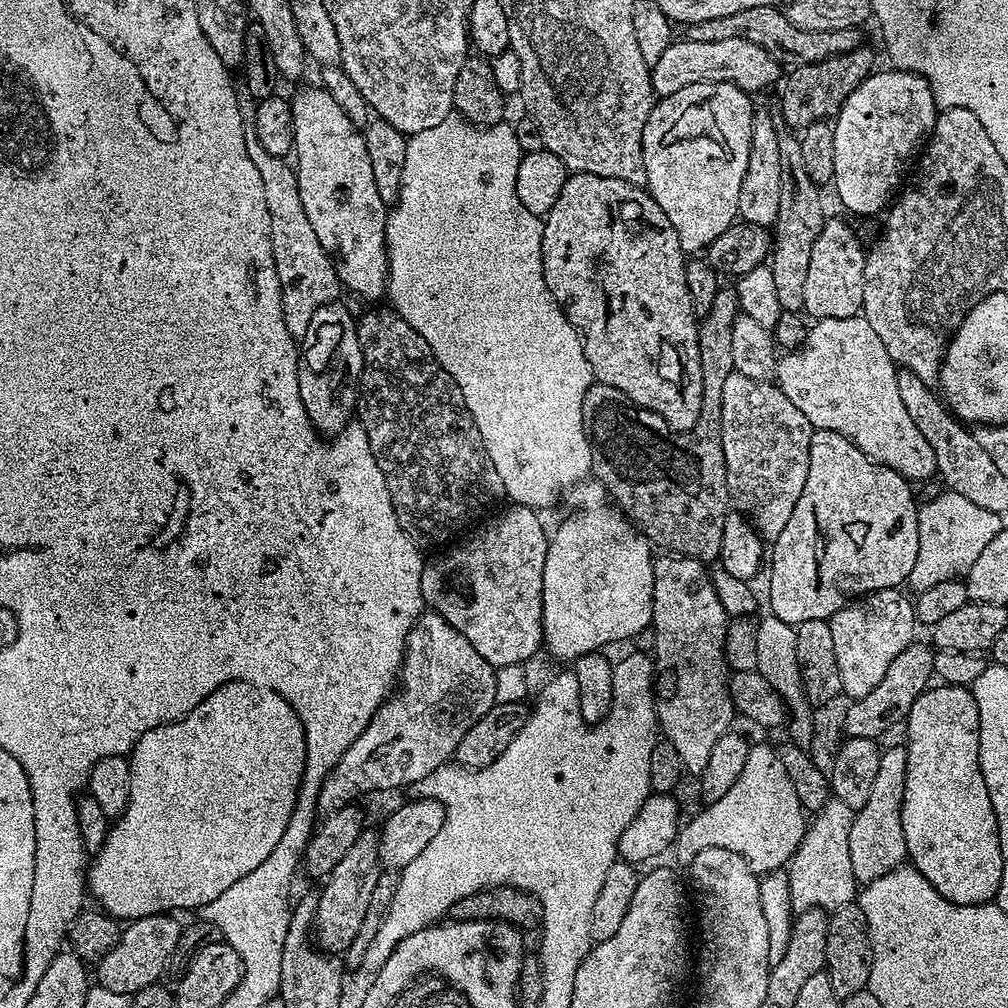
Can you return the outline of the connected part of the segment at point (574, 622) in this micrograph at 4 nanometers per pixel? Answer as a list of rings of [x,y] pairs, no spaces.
[[[609,506],[609,508],[584,508],[581,512],[576,512],[573,516],[568,516],[556,528],[556,533],[551,533],[546,550],[546,566],[542,566],[542,602],[544,603],[544,644],[546,652],[552,656],[557,656],[560,660],[575,662],[587,652],[595,652],[603,649],[603,644],[616,644],[619,640],[628,640],[631,636],[636,636],[652,622],[652,606],[654,604],[654,563],[653,545],[649,544],[637,525],[633,524],[619,508]]]

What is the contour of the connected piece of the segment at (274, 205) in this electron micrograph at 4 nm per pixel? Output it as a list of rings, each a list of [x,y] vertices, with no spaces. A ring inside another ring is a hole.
[[[251,126],[245,127],[242,134],[246,138],[246,154],[250,154],[250,162],[254,162],[258,175],[262,177],[266,210],[270,210],[272,253],[286,328],[292,336],[302,338],[306,334],[306,326],[310,326],[310,318],[314,318],[314,310],[333,303],[339,297],[336,295],[342,292],[342,285],[336,277],[336,265],[322,242],[318,242],[318,234],[314,234],[310,218],[306,218],[306,210],[302,210],[302,194],[298,194],[295,167],[285,157],[269,154],[256,140],[256,131]]]

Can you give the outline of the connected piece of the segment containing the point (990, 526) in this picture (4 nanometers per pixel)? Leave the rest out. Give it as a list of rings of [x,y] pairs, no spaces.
[[[944,490],[944,493],[925,505],[923,503],[918,514],[918,558],[907,579],[909,586],[918,594],[942,581],[967,573],[978,560],[978,555],[986,550],[987,543],[1004,527],[1001,515],[973,504],[971,500],[951,490]]]

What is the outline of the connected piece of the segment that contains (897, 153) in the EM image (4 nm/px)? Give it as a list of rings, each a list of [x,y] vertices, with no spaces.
[[[876,70],[867,76],[850,98],[846,98],[832,124],[832,184],[841,206],[856,216],[872,216],[875,212],[883,213],[889,207],[890,201],[905,183],[910,165],[927,141],[938,115],[928,79],[919,72],[891,71]]]

